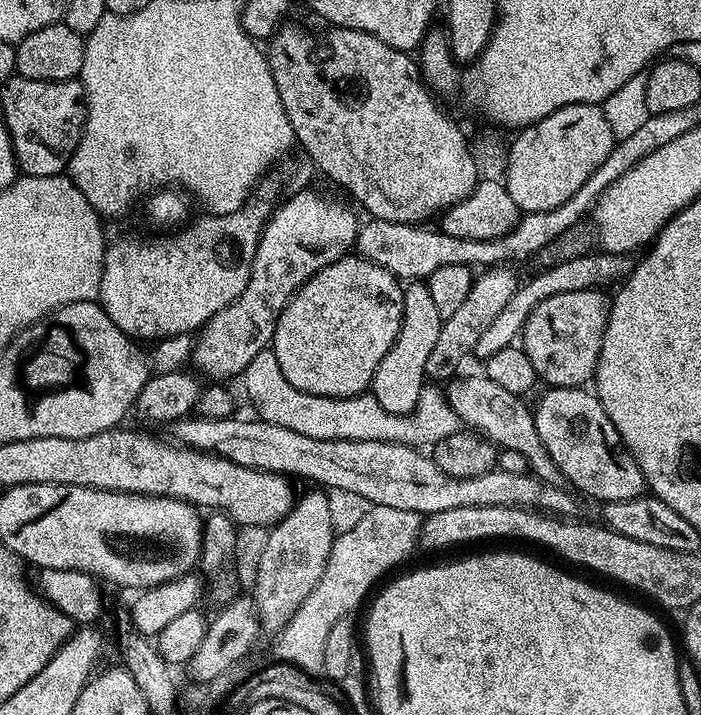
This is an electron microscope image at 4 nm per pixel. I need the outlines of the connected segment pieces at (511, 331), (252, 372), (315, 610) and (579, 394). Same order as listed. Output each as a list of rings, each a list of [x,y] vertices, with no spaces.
[[[593,250],[582,254],[582,258],[570,258],[566,262],[558,262],[549,268],[540,268],[537,271],[537,276],[530,277],[525,284],[523,281],[517,287],[514,298],[510,298],[510,302],[506,302],[506,307],[498,313],[498,318],[494,318],[494,322],[490,322],[490,326],[486,326],[482,338],[478,338],[476,343],[475,355],[487,358],[498,354],[498,350],[509,347],[515,341],[512,339],[515,336],[517,339],[523,333],[530,314],[534,314],[534,306],[538,306],[546,298],[550,298],[554,294],[566,294],[570,290],[603,289],[604,284],[614,283],[613,285],[615,285],[627,278],[632,273],[633,267],[634,260],[631,255],[622,252]]]
[[[271,348],[259,352],[242,374],[246,392],[259,419],[278,424],[319,440],[394,441],[412,447],[435,446],[462,428],[462,419],[436,386],[426,386],[415,409],[406,415],[385,410],[371,392],[358,396],[324,396],[300,391],[287,378],[278,356]]]
[[[381,504],[375,505],[354,530],[337,535],[332,544],[332,557],[328,560],[318,586],[314,586],[314,590],[304,599],[304,605],[279,631],[279,638],[274,646],[275,656],[284,660],[285,665],[295,666],[309,677],[323,677],[326,666],[326,638],[330,638],[330,629],[334,622],[355,613],[355,608],[363,602],[364,595],[368,591],[371,593],[385,579],[383,576],[395,564],[402,563],[421,540],[421,513]]]
[[[584,386],[549,387],[547,391],[540,405],[534,408],[538,434],[555,467],[564,471],[569,480],[567,483],[577,484],[582,491],[597,496],[600,502],[632,500],[645,495],[646,481],[642,470],[632,457],[632,451],[622,442],[614,422],[610,422],[610,414],[606,414],[595,391]]]

